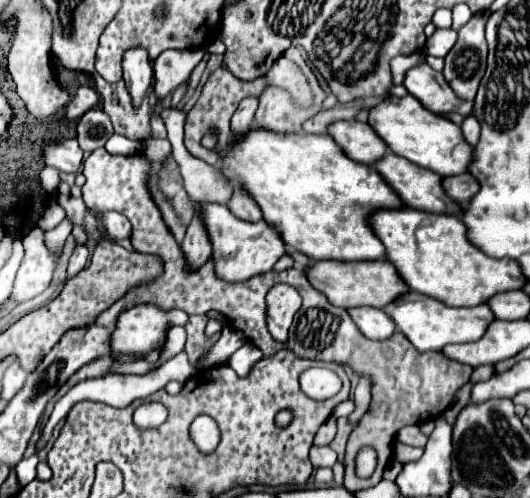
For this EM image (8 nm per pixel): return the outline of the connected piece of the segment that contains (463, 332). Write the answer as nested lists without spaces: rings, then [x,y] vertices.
[[[409,292],[407,296],[401,296],[399,300],[391,302],[385,312],[391,316],[391,320],[395,320],[395,326],[409,338],[409,342],[419,352],[443,350],[447,344],[477,342],[495,320],[495,314],[491,312],[491,308],[487,308],[487,304],[475,308],[453,308],[421,292]]]

